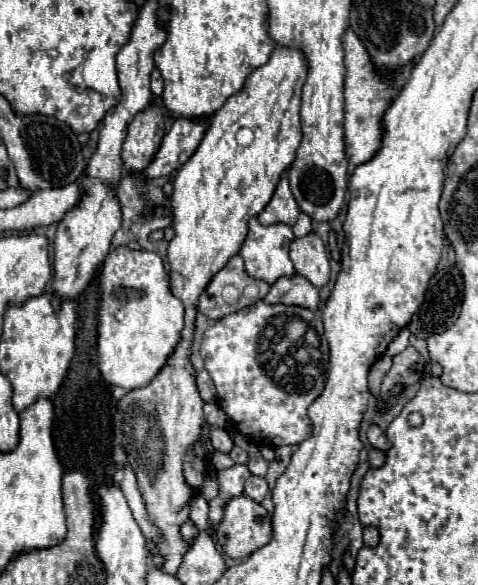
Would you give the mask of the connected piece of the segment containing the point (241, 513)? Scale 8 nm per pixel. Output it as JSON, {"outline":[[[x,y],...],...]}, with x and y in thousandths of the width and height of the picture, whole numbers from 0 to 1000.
{"outline":[[[502,846],[473,860],[452,904],[452,925],[477,952],[515,956],[565,925],[565,911],[569,894],[561,874],[523,850]]]}

